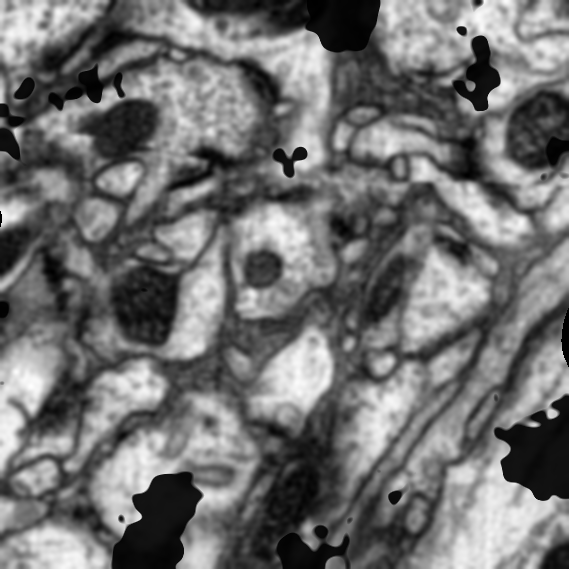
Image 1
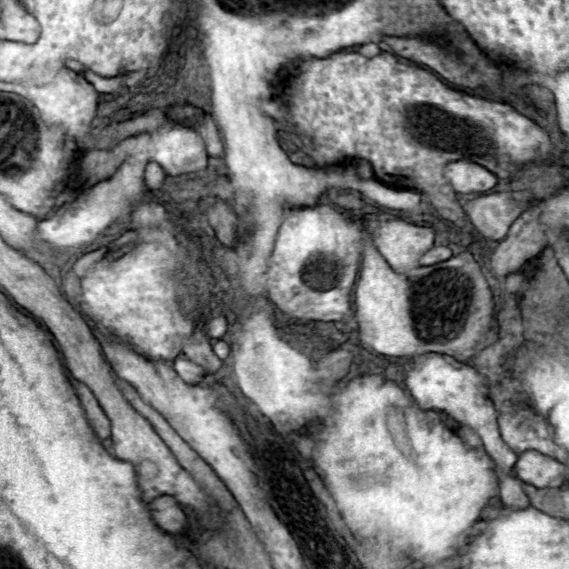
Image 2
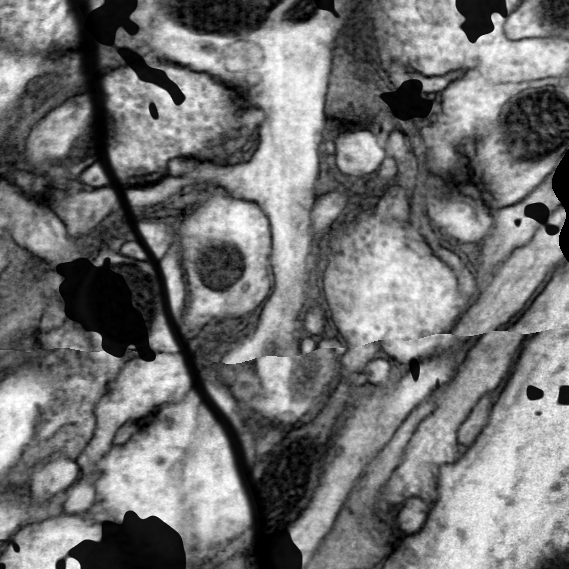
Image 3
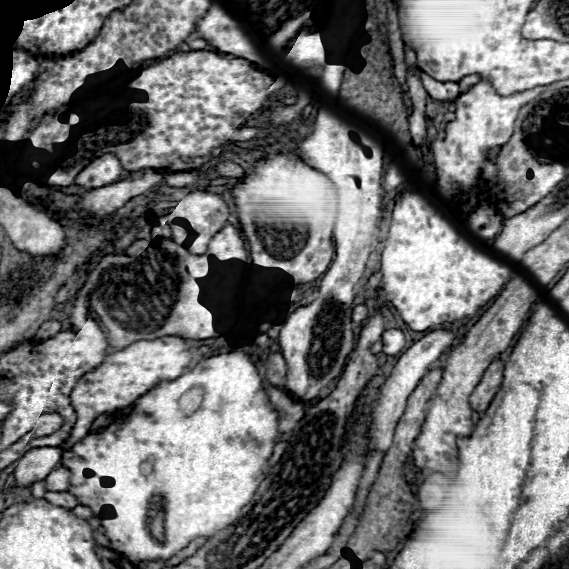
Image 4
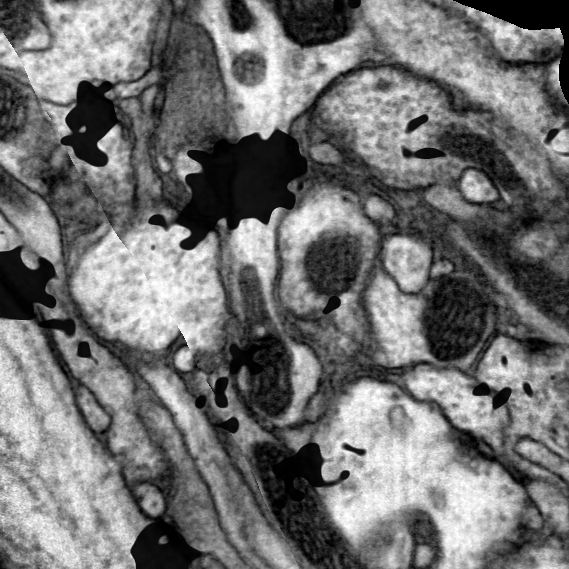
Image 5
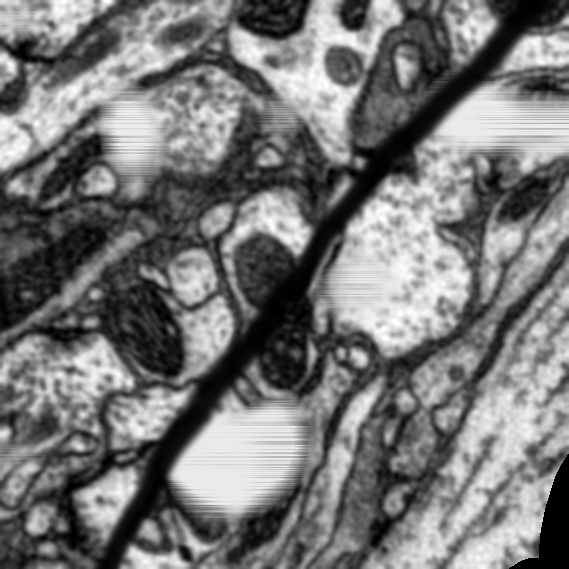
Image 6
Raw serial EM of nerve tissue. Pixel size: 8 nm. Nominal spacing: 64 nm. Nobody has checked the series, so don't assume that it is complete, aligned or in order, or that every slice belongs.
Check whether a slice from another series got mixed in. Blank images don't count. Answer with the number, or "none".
none

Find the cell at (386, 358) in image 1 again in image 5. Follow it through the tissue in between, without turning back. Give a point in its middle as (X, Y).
(182, 360)

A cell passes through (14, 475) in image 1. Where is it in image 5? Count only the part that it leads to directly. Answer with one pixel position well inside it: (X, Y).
(556, 510)

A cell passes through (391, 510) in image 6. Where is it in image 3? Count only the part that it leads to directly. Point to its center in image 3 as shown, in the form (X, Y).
(411, 519)

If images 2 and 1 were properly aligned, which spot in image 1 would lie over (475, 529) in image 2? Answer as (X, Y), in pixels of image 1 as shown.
(103, 536)

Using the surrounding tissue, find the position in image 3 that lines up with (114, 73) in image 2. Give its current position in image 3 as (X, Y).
(425, 73)

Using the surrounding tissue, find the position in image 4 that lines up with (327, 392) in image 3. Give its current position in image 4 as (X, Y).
(342, 365)

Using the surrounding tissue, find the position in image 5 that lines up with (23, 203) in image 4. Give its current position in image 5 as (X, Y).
(547, 217)

